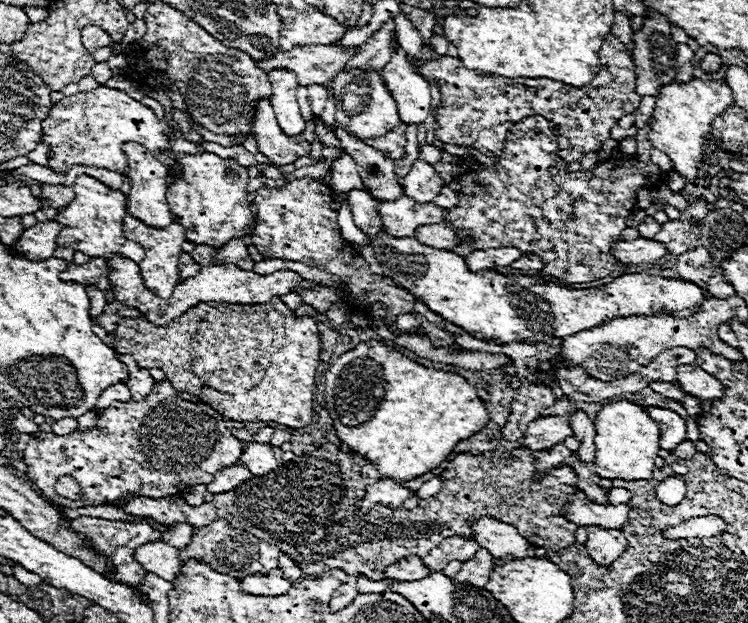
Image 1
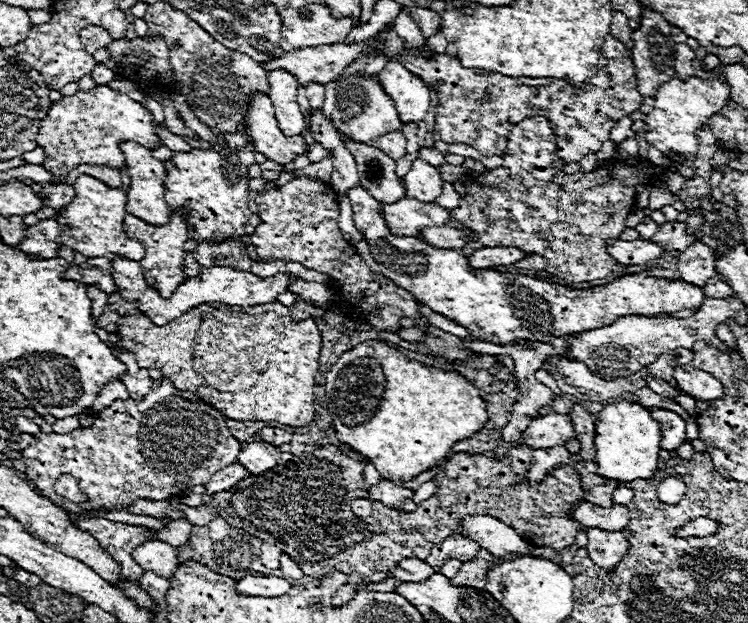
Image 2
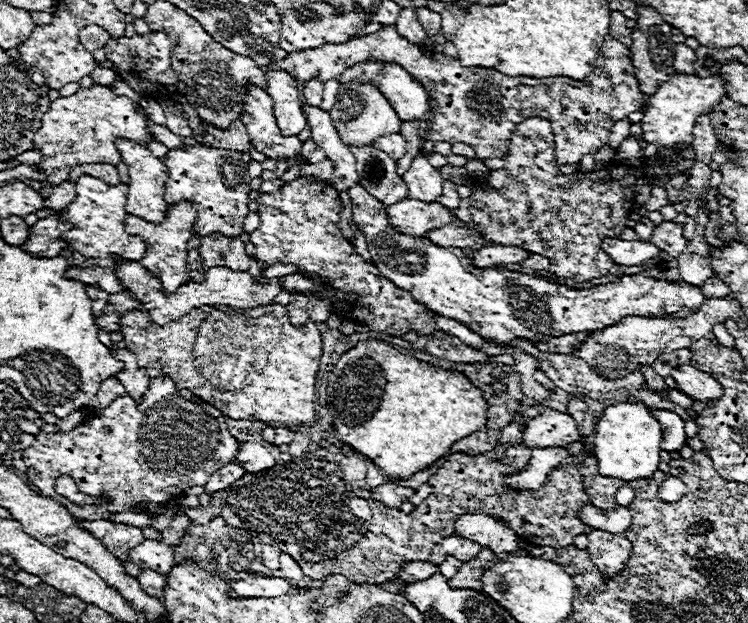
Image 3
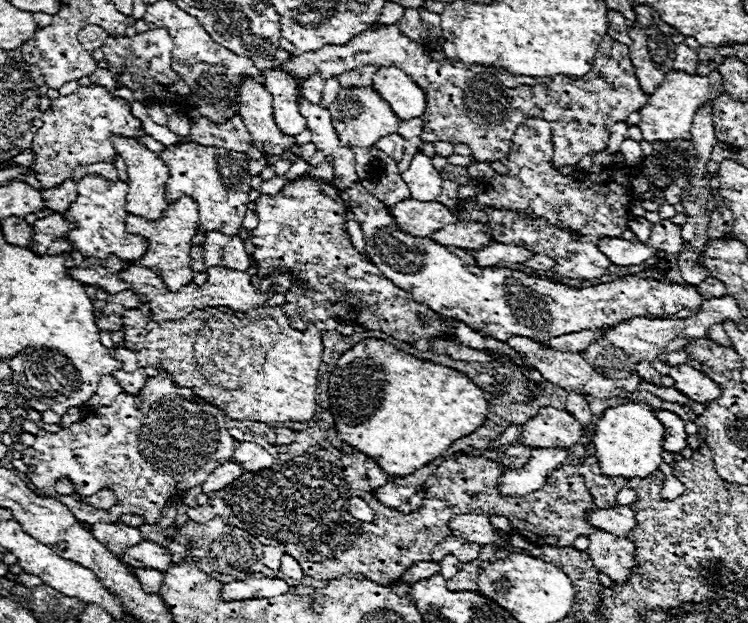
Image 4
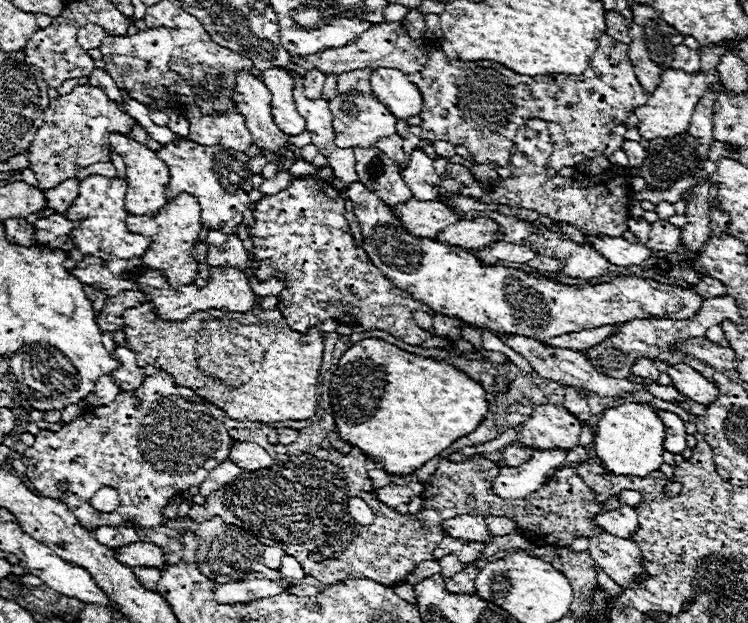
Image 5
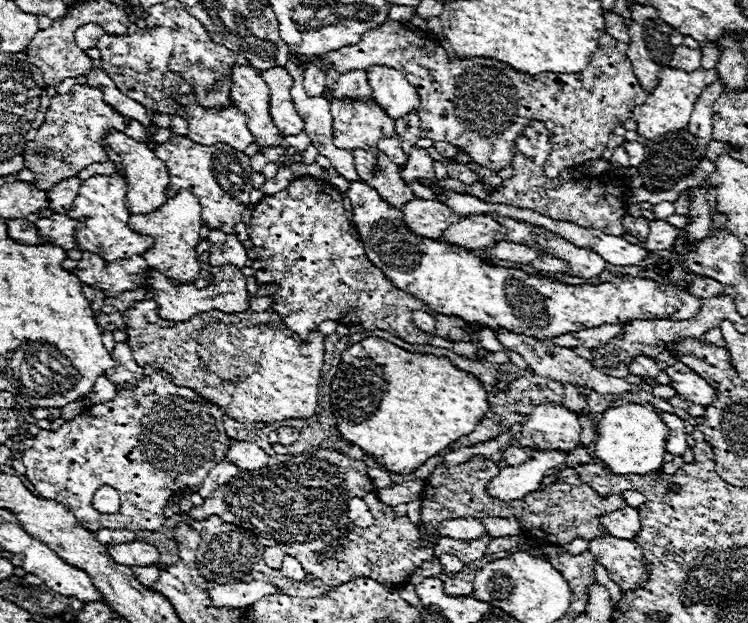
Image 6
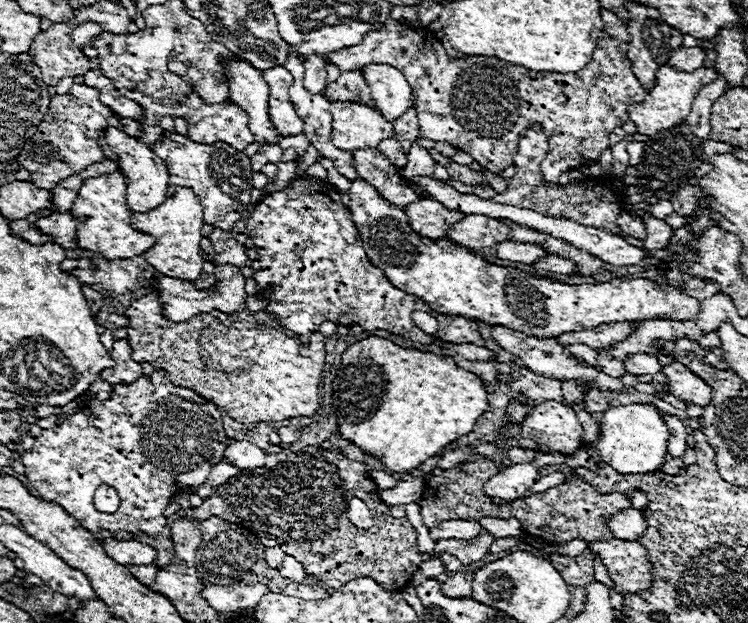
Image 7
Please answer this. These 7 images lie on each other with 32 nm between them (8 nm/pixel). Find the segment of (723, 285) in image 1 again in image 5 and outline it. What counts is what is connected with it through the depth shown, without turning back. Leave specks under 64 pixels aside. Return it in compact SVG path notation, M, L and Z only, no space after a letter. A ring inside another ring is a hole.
M704 276L702 280L698 280L696 284L690 286L694 290L694 294L698 294L700 298L714 298L714 296L724 296L724 286L722 282L716 282L716 278L708 278Z

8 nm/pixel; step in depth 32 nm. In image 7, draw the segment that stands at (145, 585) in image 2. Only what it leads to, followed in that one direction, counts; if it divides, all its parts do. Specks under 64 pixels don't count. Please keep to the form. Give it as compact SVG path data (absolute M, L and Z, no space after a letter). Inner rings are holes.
M148 564L148 566L128 566L128 570L132 574L136 574L136 578L140 578L140 582L144 582L146 586L156 578L156 572L158 572L158 568L154 564Z

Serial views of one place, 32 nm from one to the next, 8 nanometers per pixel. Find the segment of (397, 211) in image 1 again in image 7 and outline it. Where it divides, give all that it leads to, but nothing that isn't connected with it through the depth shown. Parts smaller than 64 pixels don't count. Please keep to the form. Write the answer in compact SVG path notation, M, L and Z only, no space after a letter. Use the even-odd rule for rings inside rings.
M424 198L422 202L414 202L412 206L406 206L404 212L408 214L412 230L432 240L444 238L446 232L464 218L464 214L456 210L448 210L440 202L428 198Z

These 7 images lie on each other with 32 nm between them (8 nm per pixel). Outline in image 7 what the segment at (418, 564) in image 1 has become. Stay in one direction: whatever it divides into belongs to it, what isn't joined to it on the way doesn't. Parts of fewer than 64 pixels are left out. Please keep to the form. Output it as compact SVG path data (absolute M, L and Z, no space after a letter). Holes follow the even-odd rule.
M438 558L426 560L420 564L420 570L416 570L416 574L412 576L412 586L418 586L420 582L424 582L428 578L438 578L440 574L446 574L446 564Z

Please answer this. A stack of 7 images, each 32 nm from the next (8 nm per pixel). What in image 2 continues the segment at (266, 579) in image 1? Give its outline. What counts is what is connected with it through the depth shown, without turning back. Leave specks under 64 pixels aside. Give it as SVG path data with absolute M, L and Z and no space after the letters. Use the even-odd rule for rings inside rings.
M248 576L244 580L236 582L238 594L246 596L282 596L284 592L290 590L290 582L278 576Z

